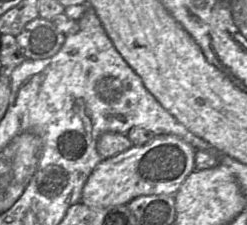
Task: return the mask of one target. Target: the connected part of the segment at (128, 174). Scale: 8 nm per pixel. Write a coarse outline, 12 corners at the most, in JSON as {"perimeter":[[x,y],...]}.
{"perimeter":[[175,135],[103,159],[82,203],[174,195],[196,149]]}

